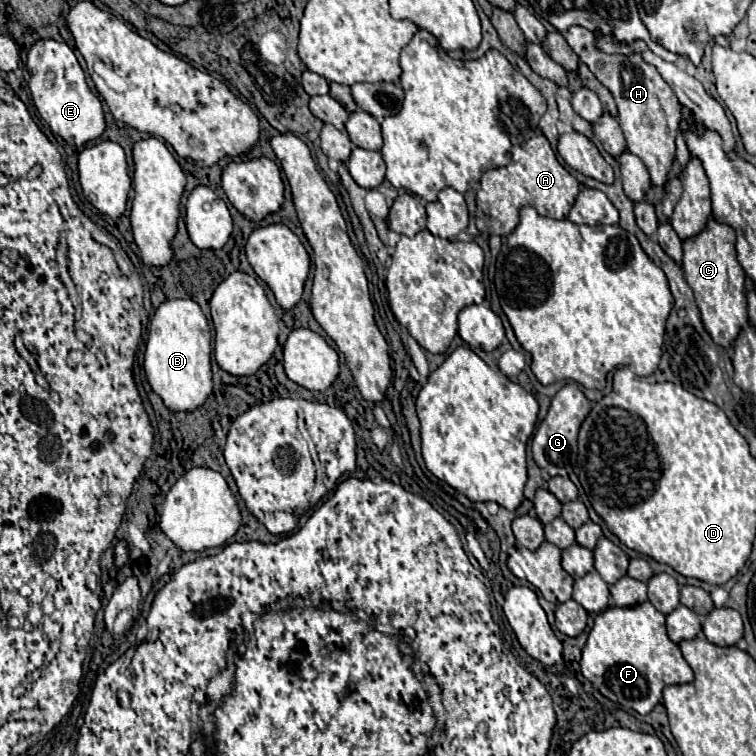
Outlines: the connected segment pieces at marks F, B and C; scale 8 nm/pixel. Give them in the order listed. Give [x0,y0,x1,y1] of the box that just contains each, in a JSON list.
[[582,601,694,715],[144,301,212,413],[682,217,748,347]]

